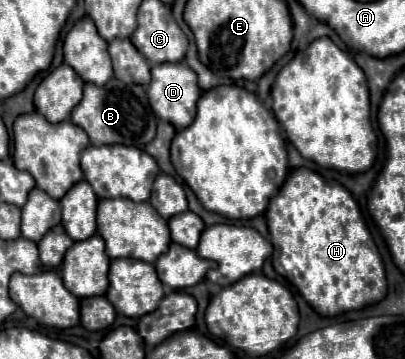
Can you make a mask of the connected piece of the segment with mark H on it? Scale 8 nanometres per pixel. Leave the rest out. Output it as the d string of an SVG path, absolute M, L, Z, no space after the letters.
M307 167L293 169L283 183L283 189L279 189L279 193L271 199L265 217L269 227L269 239L275 247L271 257L273 269L281 277L285 277L319 315L337 315L351 309L363 309L365 305L377 303L385 297L387 279L383 261L355 199L343 185L329 185L319 173Z

